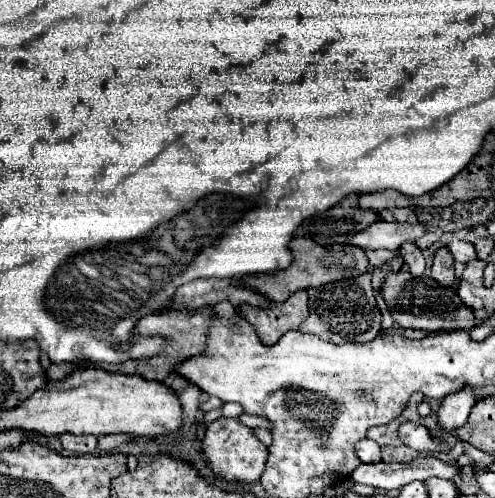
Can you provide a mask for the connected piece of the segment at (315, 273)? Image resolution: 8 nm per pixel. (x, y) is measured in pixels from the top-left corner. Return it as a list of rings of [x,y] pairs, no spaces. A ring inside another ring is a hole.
[[[293,239],[291,241],[291,249],[295,253],[295,259],[291,263],[289,269],[279,271],[279,273],[269,273],[269,275],[259,275],[259,277],[245,277],[243,283],[249,285],[251,289],[267,295],[273,301],[283,303],[289,295],[293,295],[295,291],[301,289],[309,289],[309,287],[321,287],[339,279],[349,279],[355,275],[363,275],[369,269],[369,259],[365,249],[359,249],[355,245],[319,245],[311,239]]]

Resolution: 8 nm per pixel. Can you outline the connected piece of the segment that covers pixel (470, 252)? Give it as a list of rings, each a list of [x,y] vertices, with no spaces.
[[[451,239],[447,243],[447,249],[453,253],[453,257],[461,263],[469,263],[469,261],[475,261],[477,259],[477,253],[475,253],[475,247],[473,243],[469,241],[459,241],[459,239]]]

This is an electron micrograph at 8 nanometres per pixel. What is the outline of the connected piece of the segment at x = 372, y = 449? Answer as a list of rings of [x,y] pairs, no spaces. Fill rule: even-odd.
[[[363,439],[357,443],[357,457],[363,463],[379,463],[381,461],[381,447],[371,439]]]

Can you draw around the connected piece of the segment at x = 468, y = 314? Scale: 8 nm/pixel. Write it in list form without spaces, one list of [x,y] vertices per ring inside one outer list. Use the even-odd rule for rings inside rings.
[[[407,269],[393,273],[385,279],[381,293],[383,293],[383,299],[389,305],[393,319],[399,327],[437,333],[437,331],[455,331],[455,329],[469,331],[471,327],[477,325],[475,311],[471,311],[471,307],[467,307],[459,299],[459,295],[455,293],[455,285],[441,287],[439,283],[435,283],[435,279],[431,279],[429,273],[425,273],[421,277],[413,277]]]

